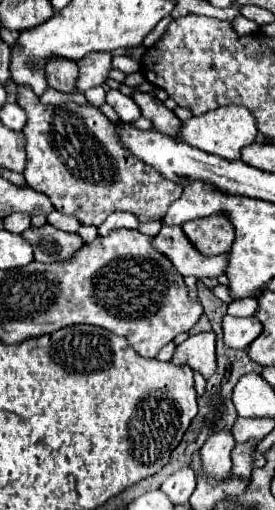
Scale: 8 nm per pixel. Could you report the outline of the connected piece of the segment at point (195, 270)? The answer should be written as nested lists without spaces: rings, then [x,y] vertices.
[[[162,225],[160,233],[154,239],[154,247],[164,253],[184,277],[220,277],[228,267],[228,255],[202,255],[194,245],[190,245],[190,239],[186,239],[182,227]]]

